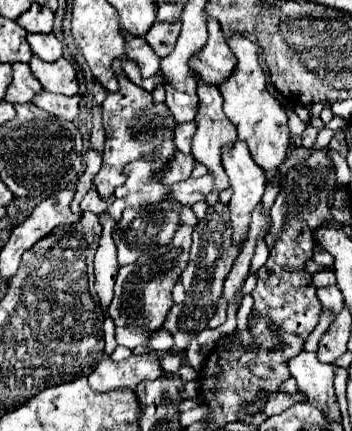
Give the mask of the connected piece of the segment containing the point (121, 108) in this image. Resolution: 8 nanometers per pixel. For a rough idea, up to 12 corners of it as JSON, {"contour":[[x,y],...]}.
{"contour":[[128,80],[102,108],[106,142],[94,178],[108,200],[124,166],[172,136],[168,106]]}

